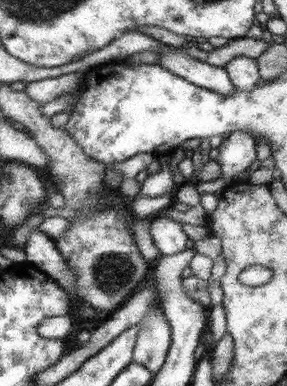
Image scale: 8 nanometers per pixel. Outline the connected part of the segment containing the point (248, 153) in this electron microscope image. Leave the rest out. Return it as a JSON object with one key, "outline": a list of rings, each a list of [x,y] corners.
{"outline":[[[234,131],[220,141],[218,156],[215,161],[219,164],[223,180],[229,184],[229,178],[247,169],[256,159],[256,138],[246,131]]]}

